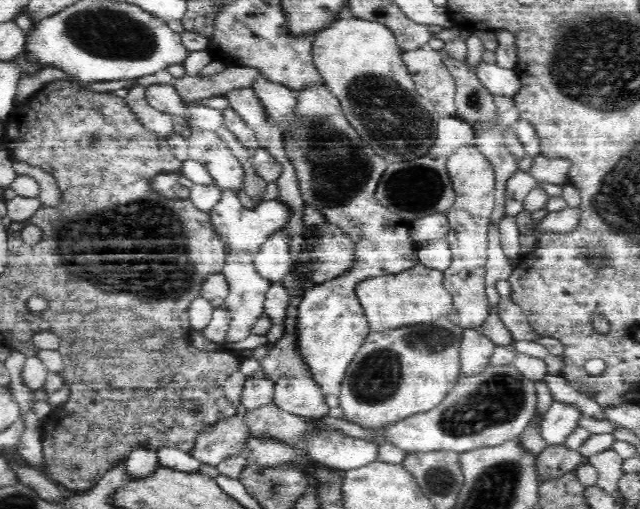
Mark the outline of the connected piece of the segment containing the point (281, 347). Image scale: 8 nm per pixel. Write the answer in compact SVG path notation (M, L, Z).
M294 264L290 273L282 280L282 285L287 288L290 294L289 306L284 322L283 336L274 344L273 348L264 356L259 365L265 370L265 375L275 383L274 395L271 402L278 407L296 415L303 417L321 418L329 412L329 405L325 402L325 396L321 391L321 385L311 377L311 369L305 363L305 359L297 353L297 322L298 306L304 292L307 290L303 279L293 271Z

